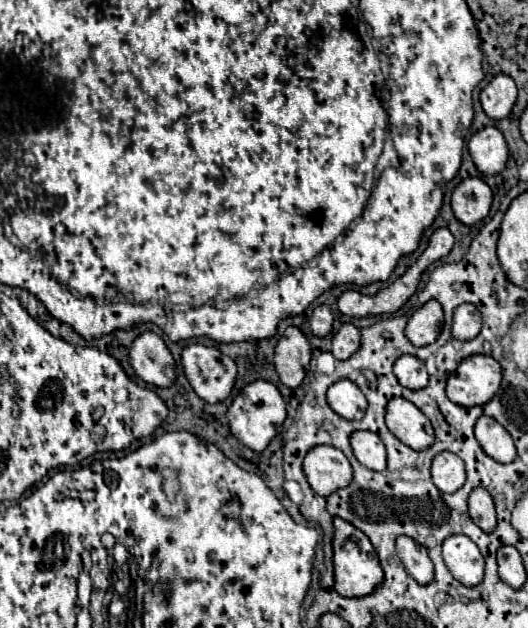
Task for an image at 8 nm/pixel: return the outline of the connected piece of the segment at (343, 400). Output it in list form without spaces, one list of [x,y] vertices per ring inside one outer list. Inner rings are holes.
[[[341,379],[339,383],[329,387],[327,403],[337,415],[341,415],[347,421],[359,421],[365,417],[367,399],[359,391],[359,387],[349,379]]]

